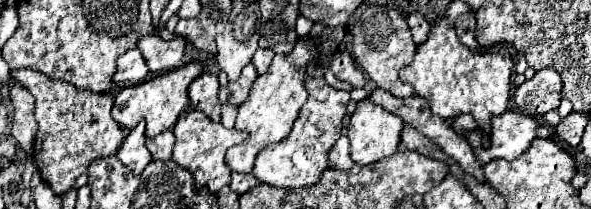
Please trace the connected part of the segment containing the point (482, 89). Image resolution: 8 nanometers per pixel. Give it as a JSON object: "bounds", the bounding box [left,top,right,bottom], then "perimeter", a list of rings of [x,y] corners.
{"bounds":[399,19,513,147],"perimeter":[[[439,19],[429,33],[425,47],[419,47],[409,67],[399,71],[399,79],[409,83],[413,91],[429,101],[429,107],[441,119],[455,119],[461,113],[471,113],[477,121],[477,129],[483,133],[485,147],[489,147],[491,119],[507,111],[512,85],[513,58],[507,50],[494,53],[469,51],[453,27],[447,27],[445,19]]]}

